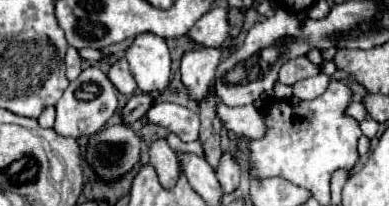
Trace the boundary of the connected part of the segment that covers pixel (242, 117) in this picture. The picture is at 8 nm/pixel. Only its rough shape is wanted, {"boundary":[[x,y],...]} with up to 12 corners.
{"boundary":[[218,103],[220,121],[238,137],[262,139],[268,125],[256,107]]}

